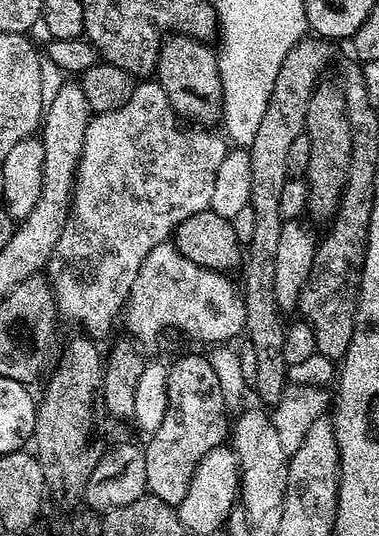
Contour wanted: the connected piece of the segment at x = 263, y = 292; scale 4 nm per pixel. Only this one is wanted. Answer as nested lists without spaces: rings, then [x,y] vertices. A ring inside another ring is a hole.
[[[304,36],[285,56],[281,72],[277,72],[277,84],[269,96],[265,116],[261,116],[261,125],[257,136],[253,136],[247,150],[249,156],[249,188],[251,189],[251,207],[257,216],[253,231],[253,240],[245,244],[245,265],[242,267],[243,286],[241,297],[245,308],[245,338],[252,342],[258,359],[257,382],[253,389],[259,394],[259,402],[274,404],[281,400],[284,387],[288,385],[288,364],[283,355],[284,323],[279,323],[281,311],[273,296],[273,268],[277,256],[277,236],[281,236],[284,220],[279,215],[279,201],[282,186],[289,179],[285,159],[289,156],[289,144],[304,133],[307,124],[307,102],[315,89],[319,78],[331,62],[332,43],[318,36]]]

